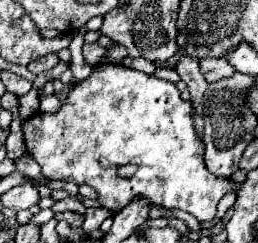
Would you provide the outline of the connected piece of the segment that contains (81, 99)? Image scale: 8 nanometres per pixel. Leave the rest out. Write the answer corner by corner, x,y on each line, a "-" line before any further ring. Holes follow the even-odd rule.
109,64
103,70
93,70
87,80
75,84
67,100
63,100
59,112
37,112
27,118
23,124
23,136
27,152
31,152
47,178
89,184
97,190
99,202
113,212
119,212
133,198
143,196
151,204
179,208
193,214
199,222
211,222
217,214
219,200
229,192
241,192
239,182
233,182
225,176
215,176
205,166
205,146
195,130
195,110
181,98
179,88
173,82
159,80
153,74
145,74
127,66
-
119,164
135,164
135,176
121,178
117,174

